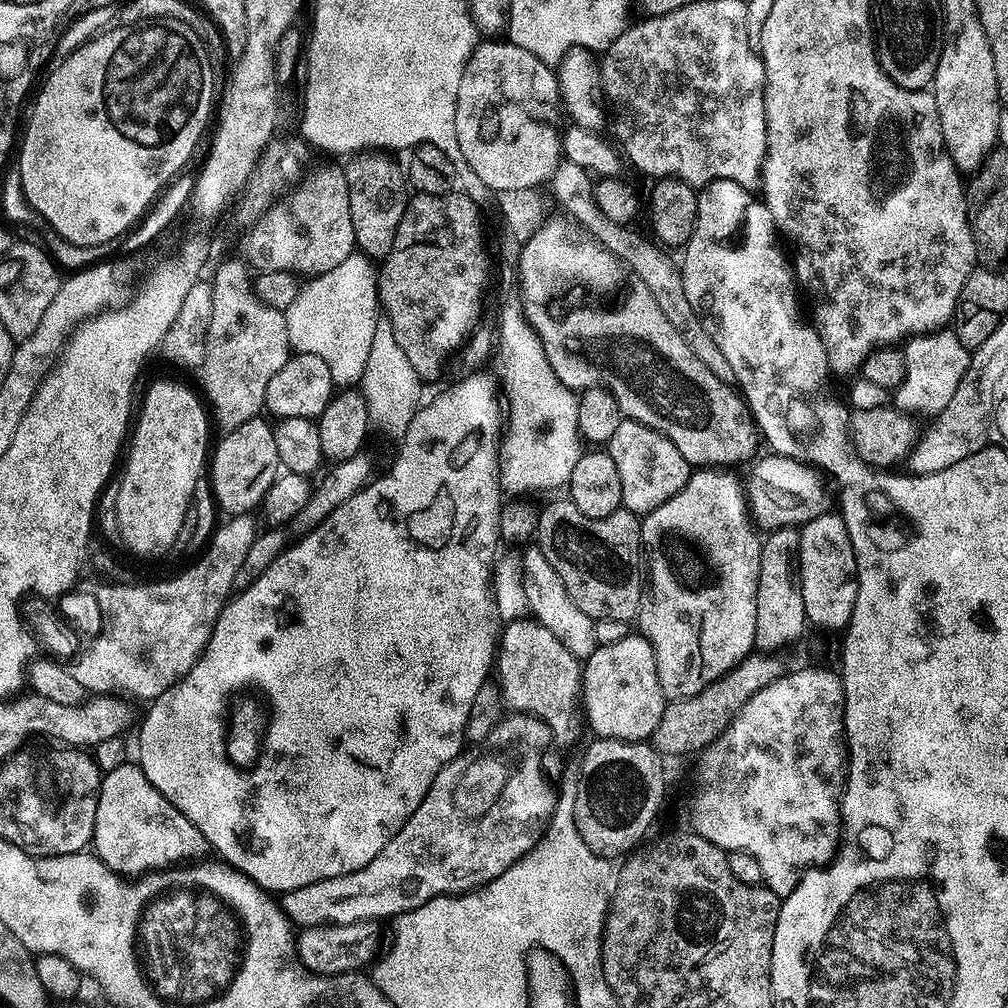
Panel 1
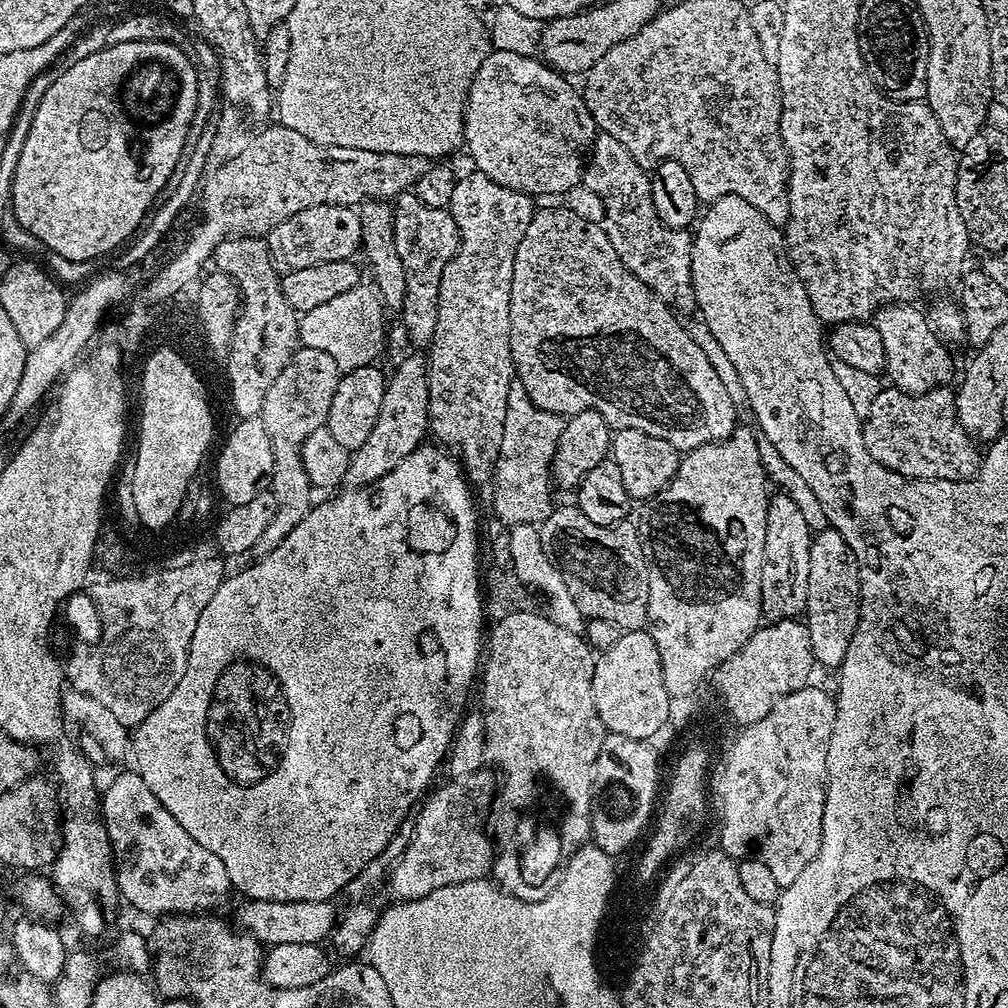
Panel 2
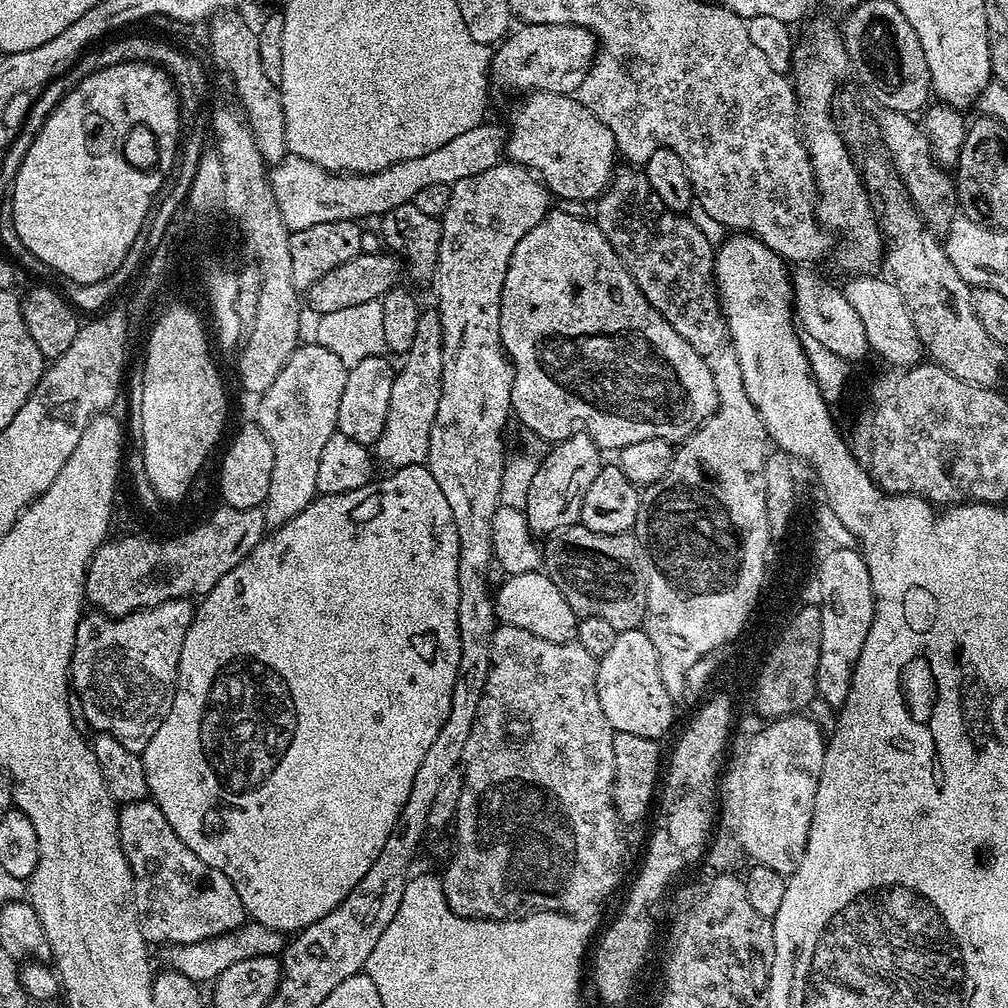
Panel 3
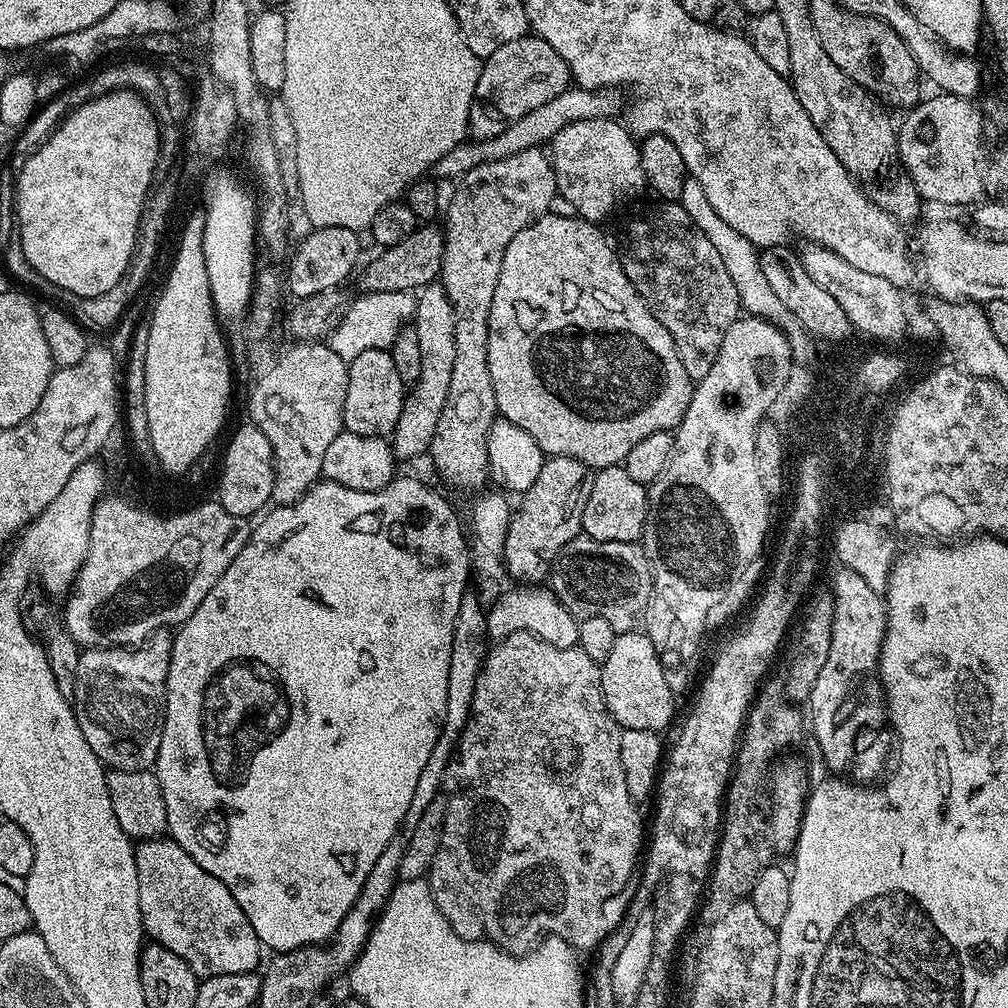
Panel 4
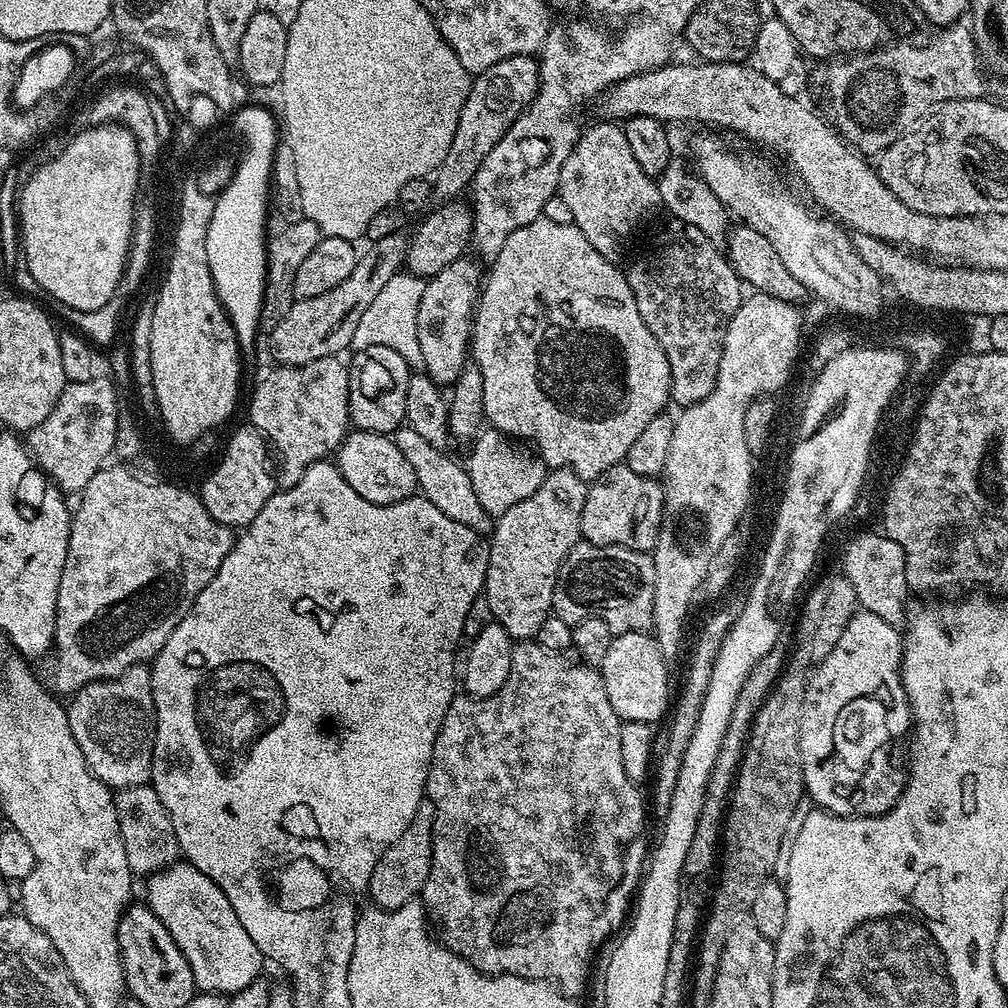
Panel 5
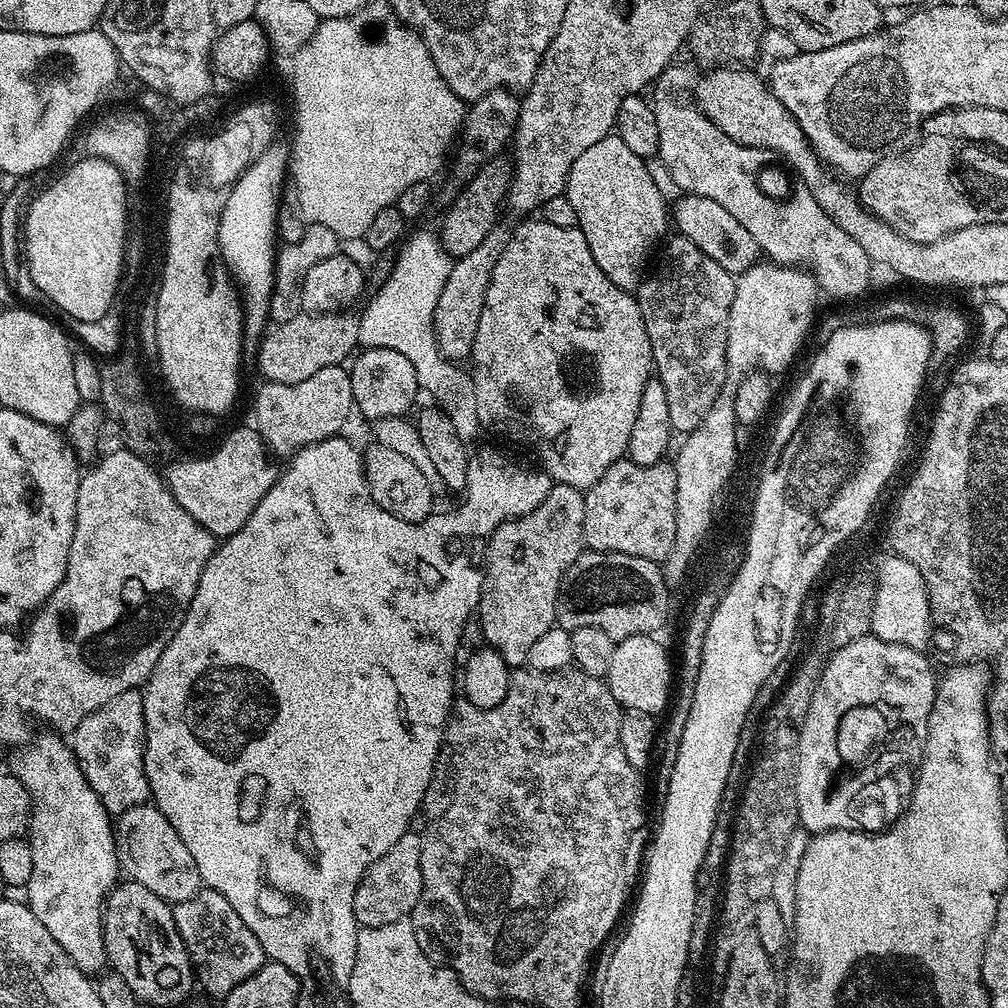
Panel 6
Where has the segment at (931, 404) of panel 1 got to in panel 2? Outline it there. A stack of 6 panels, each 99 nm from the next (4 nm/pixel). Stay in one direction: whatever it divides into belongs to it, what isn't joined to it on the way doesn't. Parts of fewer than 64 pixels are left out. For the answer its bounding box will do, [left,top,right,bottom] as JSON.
[874,302,952,396]

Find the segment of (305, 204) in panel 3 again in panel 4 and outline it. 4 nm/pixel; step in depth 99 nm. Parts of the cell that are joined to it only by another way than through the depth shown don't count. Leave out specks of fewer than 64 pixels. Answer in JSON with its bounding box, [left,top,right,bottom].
[435,86,624,181]

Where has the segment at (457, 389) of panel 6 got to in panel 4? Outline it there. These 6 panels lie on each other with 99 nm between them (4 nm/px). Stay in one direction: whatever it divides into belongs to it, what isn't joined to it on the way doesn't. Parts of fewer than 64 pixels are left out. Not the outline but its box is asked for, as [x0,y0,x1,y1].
[330,292,416,361]

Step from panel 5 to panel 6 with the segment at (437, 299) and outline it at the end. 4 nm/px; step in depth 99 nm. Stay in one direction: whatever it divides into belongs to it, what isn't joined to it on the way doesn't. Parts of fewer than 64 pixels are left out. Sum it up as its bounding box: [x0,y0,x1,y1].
[434,222,512,362]

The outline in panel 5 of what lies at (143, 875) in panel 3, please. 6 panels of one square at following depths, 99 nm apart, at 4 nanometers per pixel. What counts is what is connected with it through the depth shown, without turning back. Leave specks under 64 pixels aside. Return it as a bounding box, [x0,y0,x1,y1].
[146,862,266,994]

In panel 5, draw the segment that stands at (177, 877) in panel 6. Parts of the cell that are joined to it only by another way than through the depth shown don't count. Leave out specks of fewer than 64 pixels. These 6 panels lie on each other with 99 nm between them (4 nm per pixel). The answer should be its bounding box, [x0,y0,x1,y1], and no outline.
[115,783,182,878]

